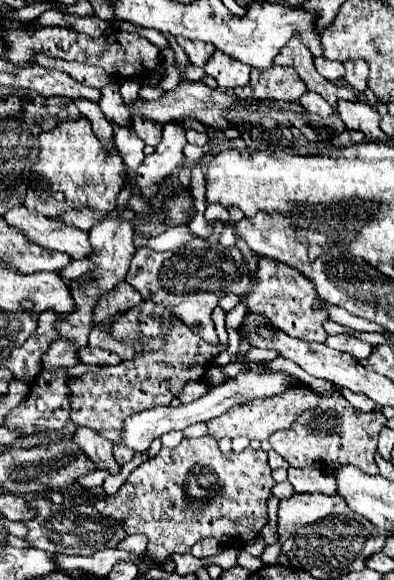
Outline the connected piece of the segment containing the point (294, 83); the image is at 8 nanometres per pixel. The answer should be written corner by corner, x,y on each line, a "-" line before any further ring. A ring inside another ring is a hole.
271,67
267,71
253,71
251,81
245,87
245,97
253,99
281,99
297,101
307,87
289,67

